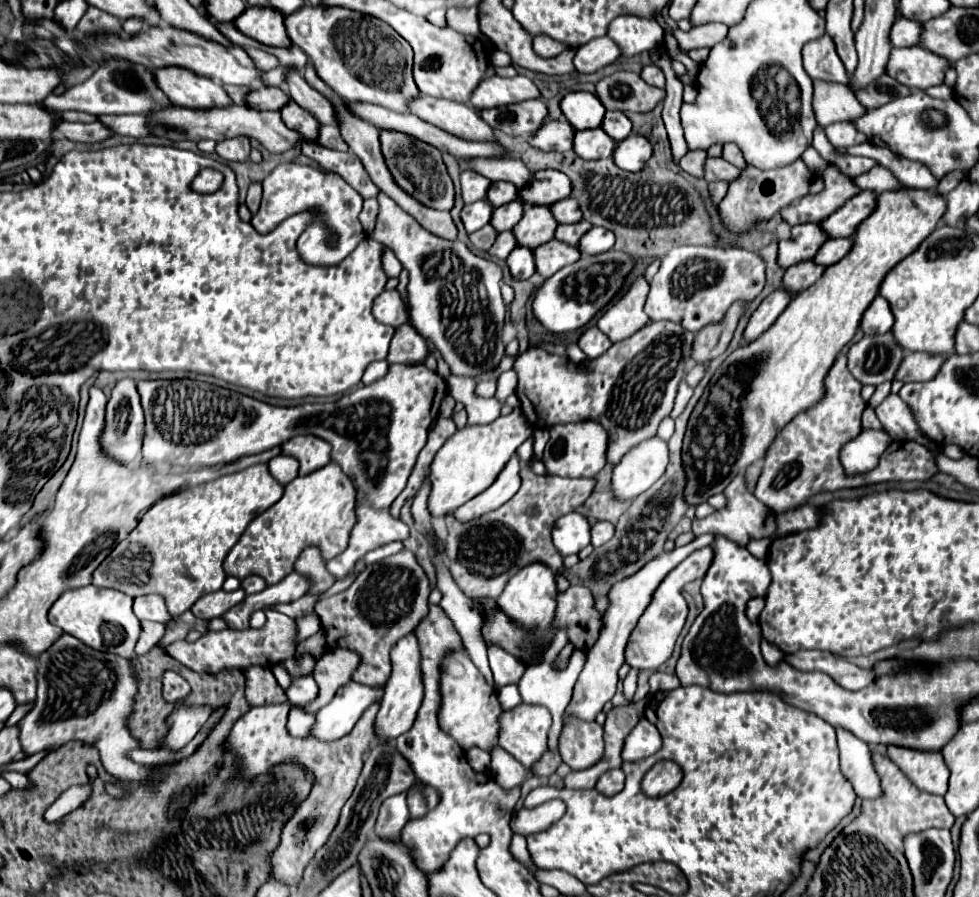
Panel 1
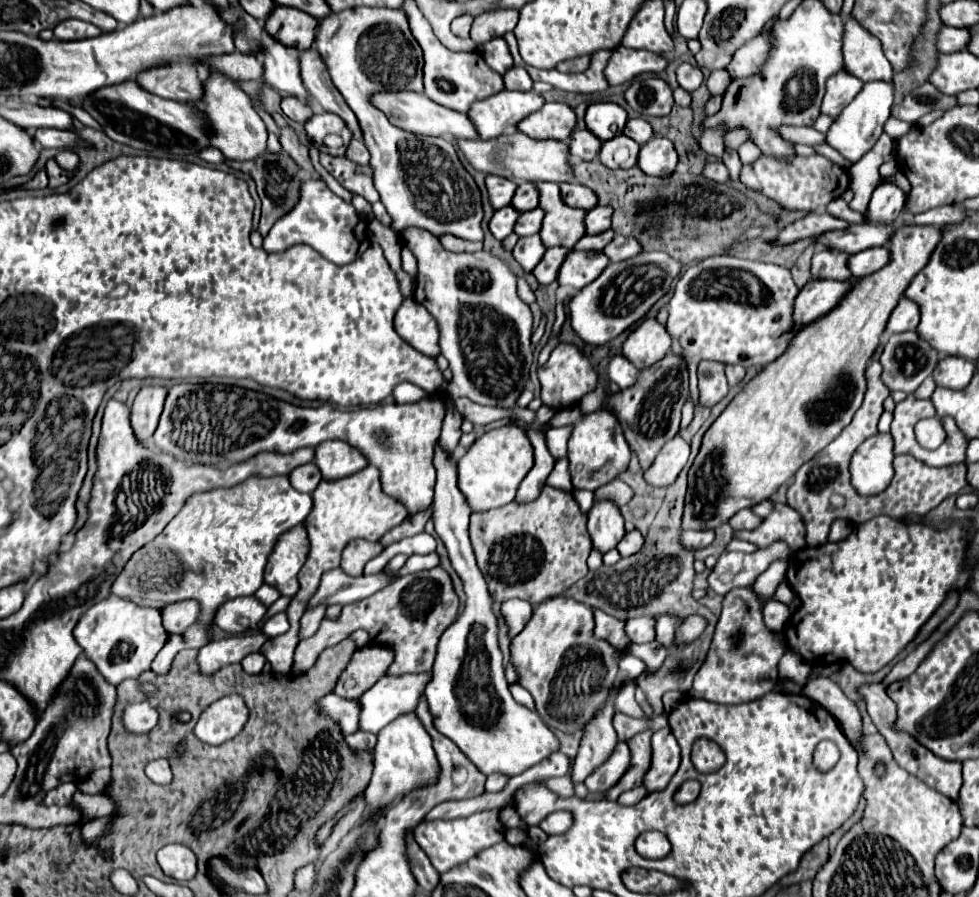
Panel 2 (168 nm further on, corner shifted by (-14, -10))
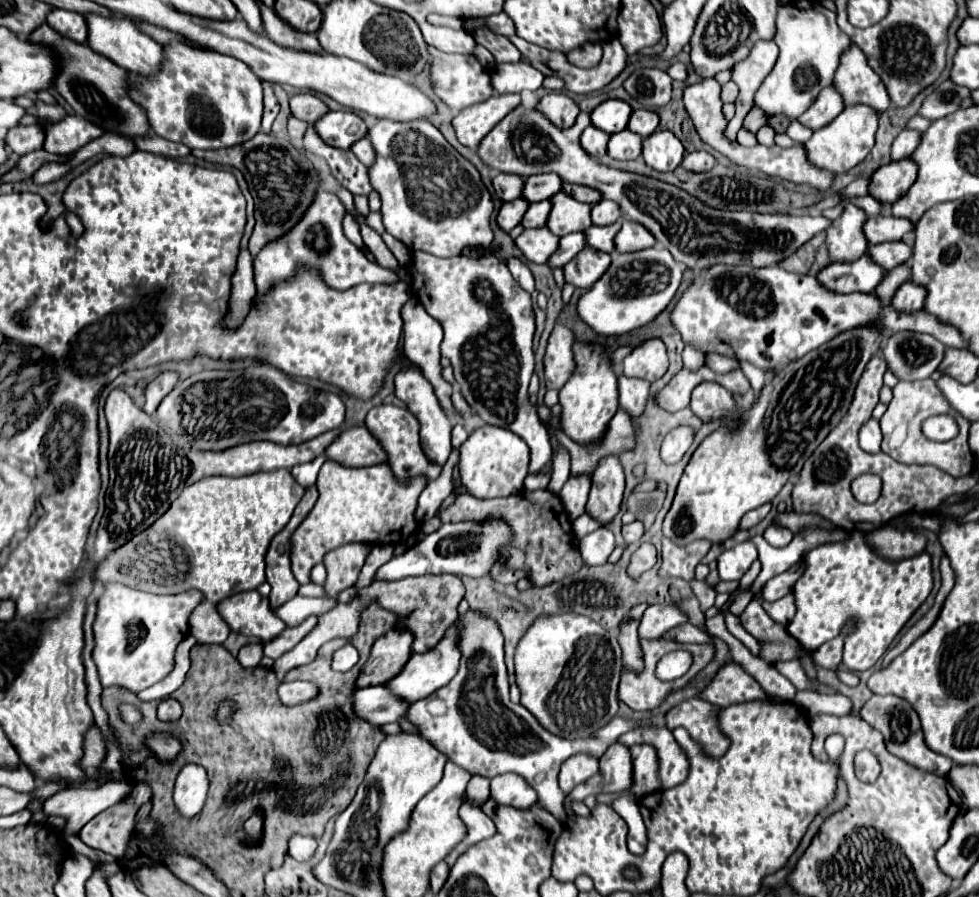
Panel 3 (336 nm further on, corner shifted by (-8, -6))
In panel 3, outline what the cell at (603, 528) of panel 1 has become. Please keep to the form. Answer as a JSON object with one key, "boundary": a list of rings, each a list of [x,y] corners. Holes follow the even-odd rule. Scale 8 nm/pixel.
{"boundary":[[[633,521],[633,523],[629,523],[629,525],[623,525],[623,529],[621,529],[623,539],[625,539],[627,545],[633,543],[633,541],[637,541],[637,539],[641,539],[643,531],[645,531],[645,529],[643,529],[643,523],[639,523],[639,521]]]}

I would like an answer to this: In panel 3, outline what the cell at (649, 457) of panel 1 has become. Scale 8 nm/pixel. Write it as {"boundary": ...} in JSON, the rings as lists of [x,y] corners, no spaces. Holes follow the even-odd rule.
{"boundary":[[[685,425],[675,427],[663,439],[661,453],[659,453],[661,455],[661,461],[665,465],[677,463],[685,455],[685,451],[691,447],[691,443],[693,443],[693,429],[691,427],[685,427]]]}

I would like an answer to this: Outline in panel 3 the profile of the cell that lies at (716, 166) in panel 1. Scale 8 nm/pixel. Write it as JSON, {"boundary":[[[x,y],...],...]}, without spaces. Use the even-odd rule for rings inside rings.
{"boundary":[[[693,151],[683,159],[683,167],[689,171],[697,171],[697,173],[709,171],[709,169],[713,169],[713,165],[715,165],[713,155],[705,153],[705,151]]]}

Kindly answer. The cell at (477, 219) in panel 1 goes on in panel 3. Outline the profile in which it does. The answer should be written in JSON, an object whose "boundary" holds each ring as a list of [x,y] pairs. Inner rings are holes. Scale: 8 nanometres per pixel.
{"boundary":[[[515,199],[515,201],[503,203],[499,209],[499,215],[497,215],[497,225],[503,231],[511,231],[515,225],[519,225],[527,207],[529,207],[529,203],[525,203],[525,199]]]}

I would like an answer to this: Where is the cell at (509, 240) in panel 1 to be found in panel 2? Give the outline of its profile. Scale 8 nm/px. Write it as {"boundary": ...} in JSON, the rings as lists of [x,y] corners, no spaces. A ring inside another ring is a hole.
{"boundary":[[[531,235],[531,237],[521,237],[517,241],[513,249],[513,257],[521,263],[525,271],[533,271],[539,259],[545,255],[545,251],[547,247],[543,247],[543,241],[539,239],[539,235]]]}

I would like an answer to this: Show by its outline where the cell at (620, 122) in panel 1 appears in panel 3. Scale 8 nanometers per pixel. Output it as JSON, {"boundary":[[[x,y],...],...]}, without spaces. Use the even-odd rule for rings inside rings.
{"boundary":[[[639,109],[639,111],[633,111],[631,113],[631,119],[629,119],[629,125],[627,129],[641,135],[641,137],[647,137],[651,135],[659,125],[659,117],[657,113],[653,111],[645,111],[645,109]]]}

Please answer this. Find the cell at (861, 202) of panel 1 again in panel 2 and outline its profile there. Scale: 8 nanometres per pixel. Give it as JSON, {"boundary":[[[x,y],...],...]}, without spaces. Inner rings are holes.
{"boundary":[[[883,181],[873,191],[867,217],[873,223],[875,221],[893,223],[899,217],[899,213],[903,211],[903,205],[905,205],[905,191],[891,181]]]}

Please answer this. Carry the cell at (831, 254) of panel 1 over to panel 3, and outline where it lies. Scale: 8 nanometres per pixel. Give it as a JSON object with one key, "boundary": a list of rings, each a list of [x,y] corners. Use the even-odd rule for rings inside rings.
{"boundary":[[[891,241],[891,243],[879,243],[879,245],[869,245],[867,255],[881,265],[883,269],[893,269],[905,261],[911,259],[911,247],[905,245],[903,241]]]}

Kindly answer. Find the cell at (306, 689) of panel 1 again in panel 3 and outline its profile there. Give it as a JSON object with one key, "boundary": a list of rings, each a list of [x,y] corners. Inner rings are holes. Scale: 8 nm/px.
{"boundary":[[[377,685],[355,689],[351,709],[359,719],[379,727],[385,723],[395,723],[401,715],[407,713],[409,707],[405,707],[405,703],[397,703],[397,699],[393,699],[385,687]]]}

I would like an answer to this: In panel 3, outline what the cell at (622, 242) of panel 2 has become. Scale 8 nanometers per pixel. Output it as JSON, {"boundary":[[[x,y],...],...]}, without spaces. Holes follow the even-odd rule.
{"boundary":[[[625,221],[621,231],[615,237],[615,251],[617,253],[641,251],[651,245],[655,245],[653,235],[645,227],[641,227],[639,223],[633,223],[633,221]]]}

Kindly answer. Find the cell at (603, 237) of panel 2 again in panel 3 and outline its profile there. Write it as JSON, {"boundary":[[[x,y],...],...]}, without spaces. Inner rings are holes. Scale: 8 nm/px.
{"boundary":[[[613,223],[613,225],[607,225],[607,227],[589,227],[585,231],[585,241],[589,247],[593,249],[599,249],[599,251],[605,251],[605,253],[611,253],[613,251],[613,235],[617,235],[617,231],[621,229],[621,223]]]}

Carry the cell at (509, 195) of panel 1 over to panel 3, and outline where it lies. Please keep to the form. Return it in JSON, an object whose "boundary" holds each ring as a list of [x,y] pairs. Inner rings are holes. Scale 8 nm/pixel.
{"boundary":[[[553,173],[533,175],[533,177],[525,179],[525,187],[523,187],[521,197],[529,203],[543,201],[543,199],[549,199],[549,195],[555,195],[557,191],[561,191],[561,185],[563,185],[563,181]]]}

